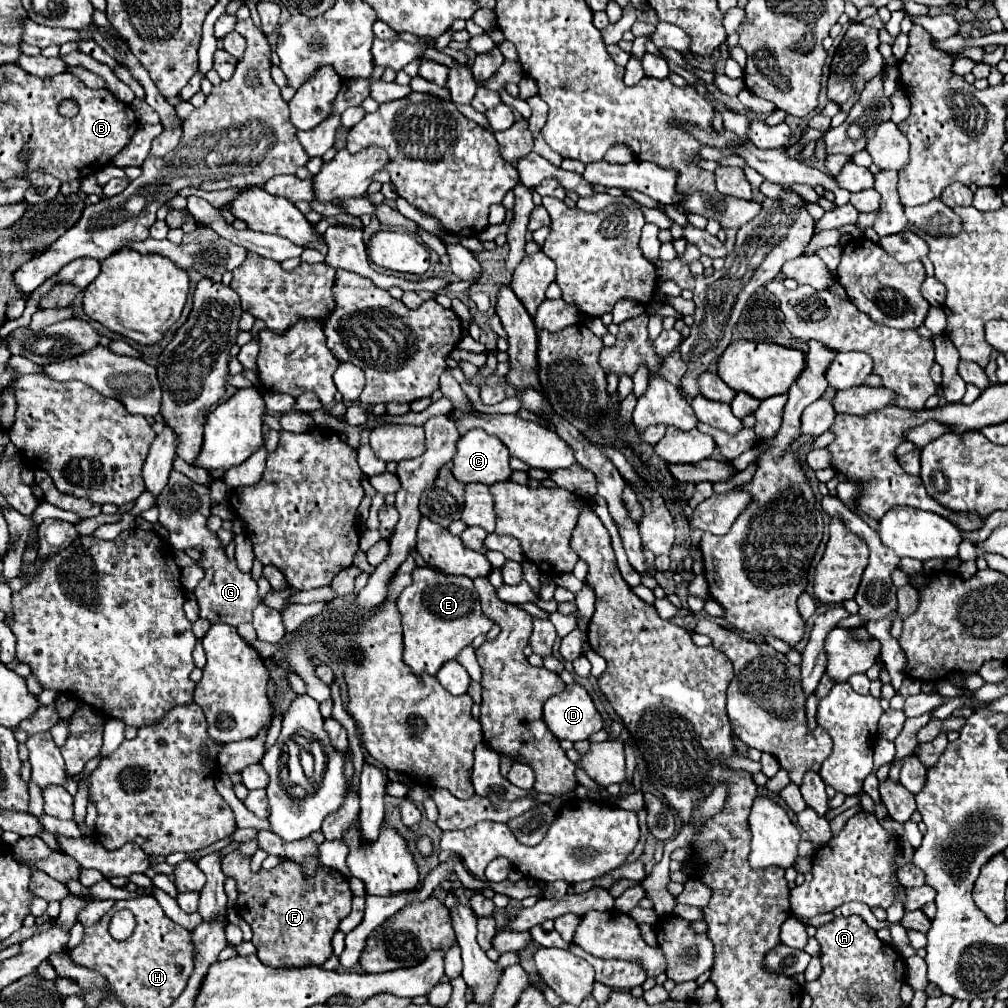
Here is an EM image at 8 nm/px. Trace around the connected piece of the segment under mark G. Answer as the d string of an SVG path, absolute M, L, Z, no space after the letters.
M171 472L167 486L163 488L161 496L157 496L157 510L159 510L159 524L169 532L169 544L175 550L195 548L201 552L199 566L205 570L203 580L195 588L195 598L199 602L199 618L215 622L225 622L229 626L239 626L243 622L251 622L253 610L261 604L257 594L257 582L251 574L245 574L237 568L235 560L229 560L221 540L215 532L207 530L207 518L211 514L211 498L209 488L191 482L181 472Z

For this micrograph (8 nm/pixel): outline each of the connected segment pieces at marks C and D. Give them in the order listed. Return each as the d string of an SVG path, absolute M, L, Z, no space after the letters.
M475 428L469 430L457 442L457 454L453 458L453 476L459 482L481 482L481 484L497 484L507 482L511 478L511 452L497 440L489 436L485 430Z
M579 682L569 684L561 694L551 696L545 702L543 718L559 740L589 740L593 732L603 728L601 714Z

